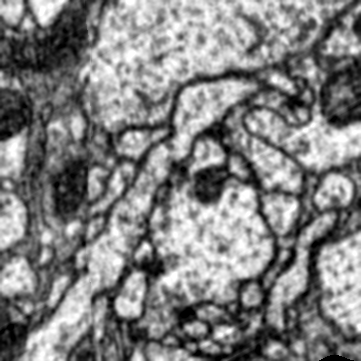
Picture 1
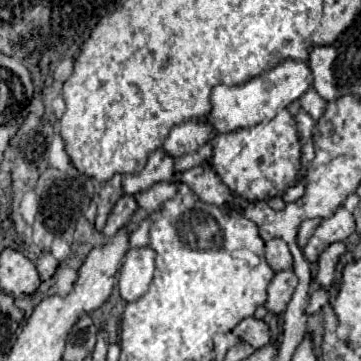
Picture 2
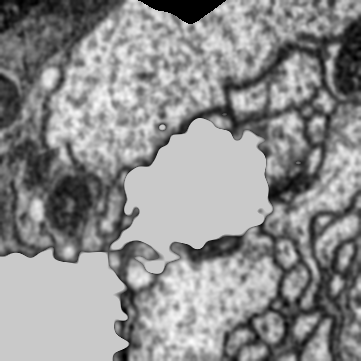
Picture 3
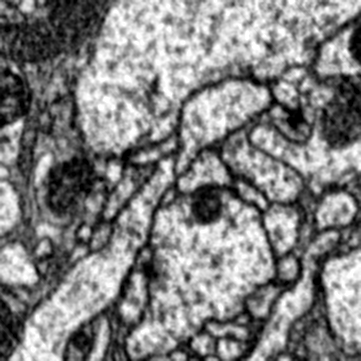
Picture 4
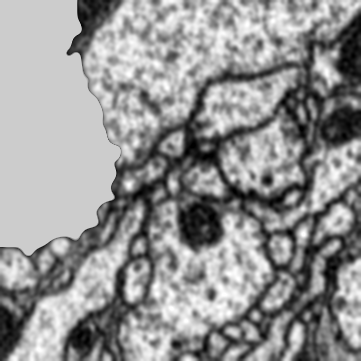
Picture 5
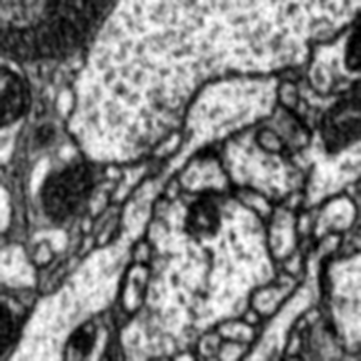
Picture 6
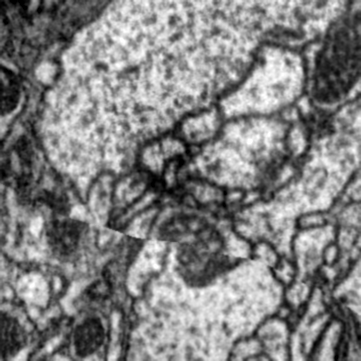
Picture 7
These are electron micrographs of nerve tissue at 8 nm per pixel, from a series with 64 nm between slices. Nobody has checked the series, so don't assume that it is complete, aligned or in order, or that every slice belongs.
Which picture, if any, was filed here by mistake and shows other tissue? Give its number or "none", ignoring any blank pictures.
none

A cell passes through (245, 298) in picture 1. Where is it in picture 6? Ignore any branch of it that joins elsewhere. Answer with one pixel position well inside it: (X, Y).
(267, 301)

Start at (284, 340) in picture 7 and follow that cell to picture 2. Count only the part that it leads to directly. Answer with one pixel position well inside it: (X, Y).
(254, 331)

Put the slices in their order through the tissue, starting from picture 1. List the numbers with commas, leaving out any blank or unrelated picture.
1, 4, 6, 5, 2, 3, 7

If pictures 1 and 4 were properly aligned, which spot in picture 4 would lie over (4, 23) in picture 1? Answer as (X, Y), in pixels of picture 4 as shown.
(2, 10)

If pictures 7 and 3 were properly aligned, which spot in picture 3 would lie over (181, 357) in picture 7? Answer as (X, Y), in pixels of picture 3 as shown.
(180, 347)

